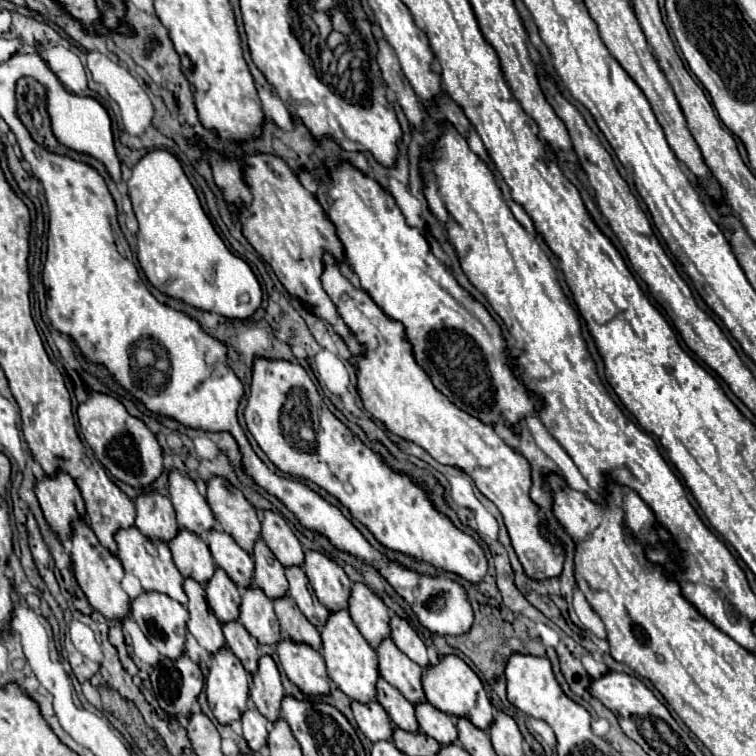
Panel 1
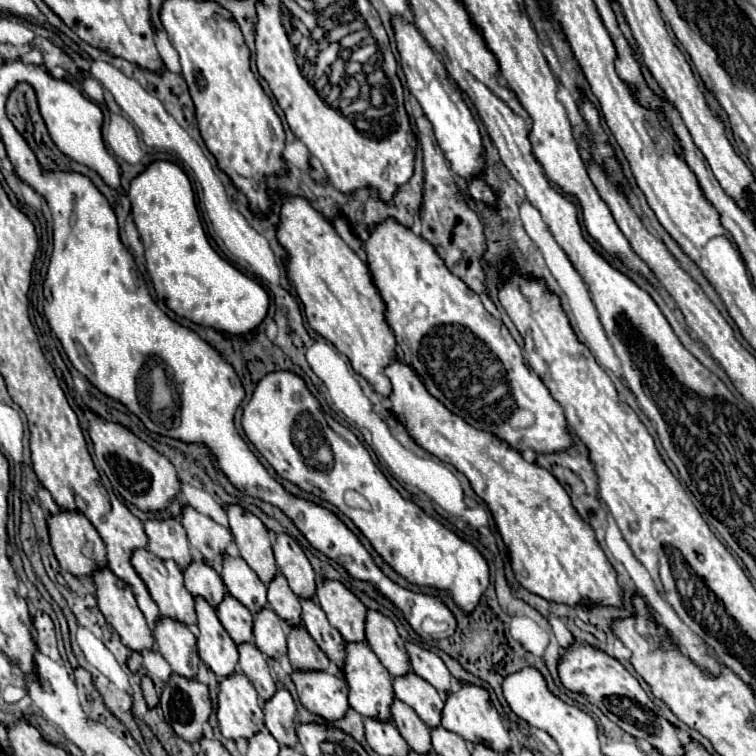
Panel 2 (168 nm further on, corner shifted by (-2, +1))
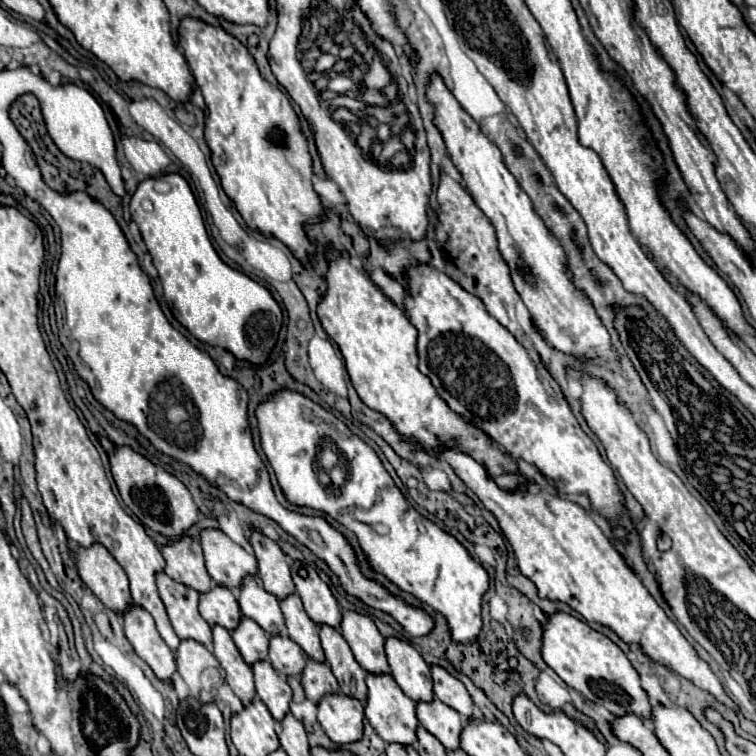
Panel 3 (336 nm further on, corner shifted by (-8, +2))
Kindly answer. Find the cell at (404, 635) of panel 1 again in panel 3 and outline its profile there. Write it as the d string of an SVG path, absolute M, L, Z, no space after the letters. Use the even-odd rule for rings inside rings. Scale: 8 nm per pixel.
M432 666L432 678L434 678L434 694L440 702L454 708L464 720L474 718L474 702L458 678L450 676L440 666Z

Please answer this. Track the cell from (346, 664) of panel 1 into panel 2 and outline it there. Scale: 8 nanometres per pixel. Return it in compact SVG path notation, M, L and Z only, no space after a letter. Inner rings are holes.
M346 641L344 651L346 651L346 659L342 665L342 677L348 685L350 707L364 717L372 717L380 721L390 719L390 703L394 699L394 689L392 689L392 677L388 675L388 669L380 663L380 659L376 659L376 653L368 647L368 643Z

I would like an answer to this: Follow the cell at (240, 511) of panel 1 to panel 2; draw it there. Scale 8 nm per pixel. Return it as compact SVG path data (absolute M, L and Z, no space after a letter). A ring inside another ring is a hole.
M226 505L224 509L240 555L256 571L256 575L268 583L272 575L276 575L278 567L272 555L272 541L266 525L240 505Z

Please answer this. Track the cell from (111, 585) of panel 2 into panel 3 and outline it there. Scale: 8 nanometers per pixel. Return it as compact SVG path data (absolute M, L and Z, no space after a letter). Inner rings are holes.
M142 608L128 610L124 612L124 632L136 654L154 670L154 674L164 682L172 682L176 660L166 642L162 642L154 618L150 618Z

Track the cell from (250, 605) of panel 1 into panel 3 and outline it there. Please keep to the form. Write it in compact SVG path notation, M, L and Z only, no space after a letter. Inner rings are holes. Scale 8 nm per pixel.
M288 636L270 638L270 664L276 672L284 676L300 676L306 666L306 656L302 648Z

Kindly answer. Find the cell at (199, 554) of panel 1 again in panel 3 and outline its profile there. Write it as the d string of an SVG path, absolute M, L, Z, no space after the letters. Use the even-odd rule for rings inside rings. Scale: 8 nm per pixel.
M214 586L210 594L200 596L200 614L210 626L222 626L228 632L236 630L242 618L234 594L222 586Z

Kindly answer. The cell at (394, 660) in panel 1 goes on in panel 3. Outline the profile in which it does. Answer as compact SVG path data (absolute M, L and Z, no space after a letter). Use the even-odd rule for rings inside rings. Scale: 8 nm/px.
M434 700L422 706L416 706L418 720L420 724L436 736L446 750L456 750L460 748L460 732L464 730L462 718L456 710L450 710L450 706Z

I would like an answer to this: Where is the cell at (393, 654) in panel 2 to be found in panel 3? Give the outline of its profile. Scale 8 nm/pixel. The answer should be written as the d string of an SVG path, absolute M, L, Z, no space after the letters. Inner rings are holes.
M386 638L386 656L390 670L402 692L414 702L432 702L432 674L430 666L416 652L414 646L398 638Z

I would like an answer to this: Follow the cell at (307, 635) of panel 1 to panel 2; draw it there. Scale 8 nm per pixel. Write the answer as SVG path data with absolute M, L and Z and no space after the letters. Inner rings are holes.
M294 625L288 631L288 657L294 669L330 671L330 659L308 635L304 625Z

